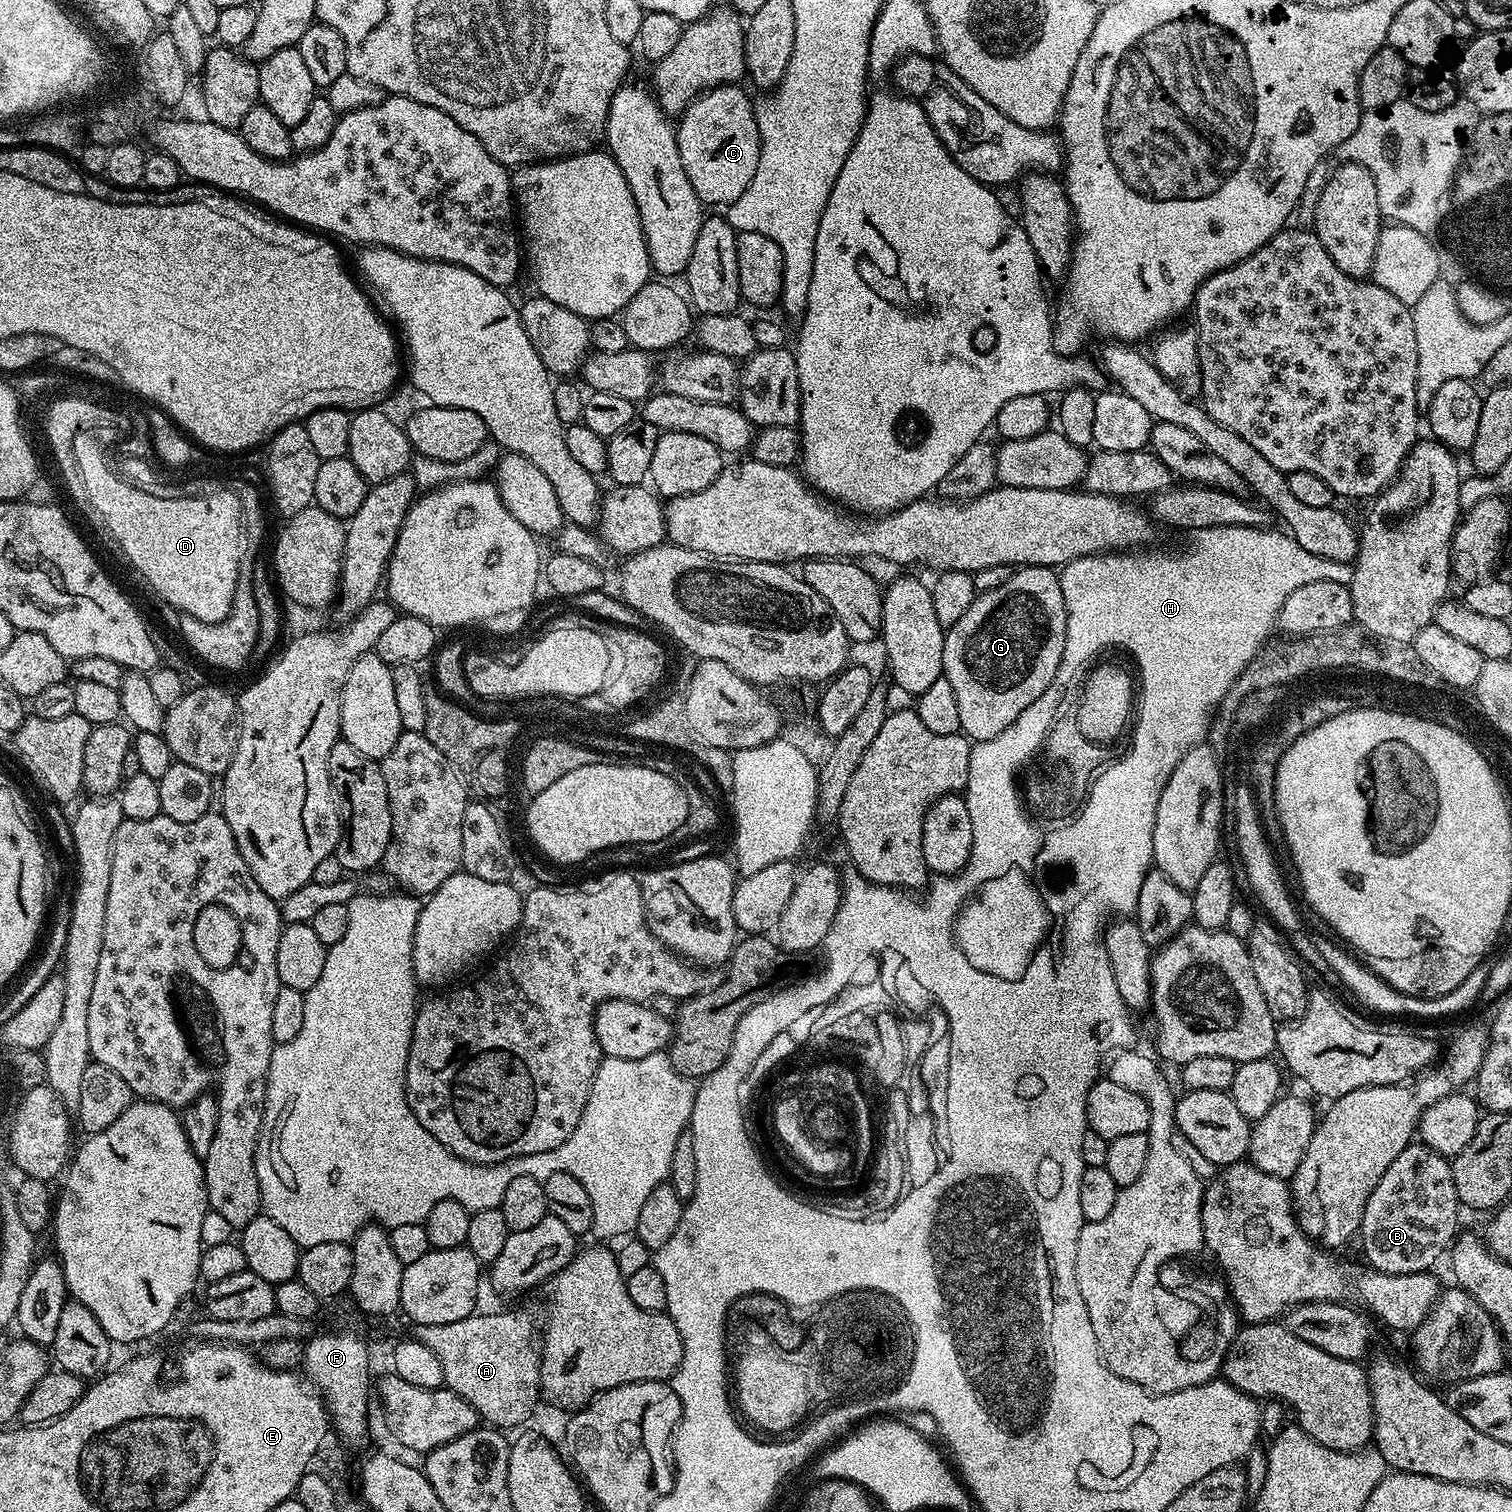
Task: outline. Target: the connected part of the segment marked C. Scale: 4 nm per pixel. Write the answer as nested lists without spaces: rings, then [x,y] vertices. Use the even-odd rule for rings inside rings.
[[[723,84],[721,88],[710,88],[692,101],[690,107],[679,117],[675,130],[678,154],[682,158],[682,170],[686,170],[686,178],[690,178],[690,186],[694,186],[694,194],[698,194],[701,205],[727,206],[742,198],[742,190],[750,186],[754,170],[758,170],[760,157],[760,131],[756,121],[754,100],[751,100],[736,84]]]

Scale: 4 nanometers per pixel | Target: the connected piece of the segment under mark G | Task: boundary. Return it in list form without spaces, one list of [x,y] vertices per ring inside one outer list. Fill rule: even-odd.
[[[1020,566],[1009,580],[998,586],[998,590],[979,593],[970,610],[966,610],[966,614],[944,634],[943,676],[954,686],[954,698],[958,698],[960,732],[973,742],[1002,734],[1002,730],[1006,730],[1006,726],[1010,726],[1010,722],[1054,682],[1065,646],[1066,602],[1062,598],[1060,577],[1053,569]]]

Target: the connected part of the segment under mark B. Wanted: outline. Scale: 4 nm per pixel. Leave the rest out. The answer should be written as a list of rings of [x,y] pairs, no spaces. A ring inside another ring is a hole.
[[[1413,1142],[1390,1162],[1386,1174],[1374,1186],[1374,1194],[1366,1202],[1366,1210],[1362,1214],[1358,1240],[1364,1243],[1363,1259],[1379,1272],[1386,1274],[1414,1274],[1429,1271],[1432,1263],[1440,1255],[1449,1251],[1454,1237],[1457,1235],[1456,1208],[1458,1201],[1454,1190],[1452,1165],[1449,1157],[1438,1154],[1423,1142]]]

